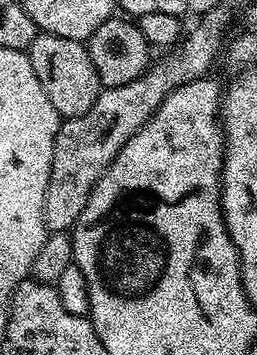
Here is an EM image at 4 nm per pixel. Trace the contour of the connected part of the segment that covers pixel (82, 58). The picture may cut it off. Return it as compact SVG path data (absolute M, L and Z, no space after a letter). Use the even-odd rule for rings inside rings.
M46 33L36 34L29 48L33 73L37 73L37 81L41 81L41 89L45 89L45 97L53 101L53 109L63 119L81 117L89 105L97 101L100 93L97 69L93 69L93 61L89 61L86 42L69 37L57 37Z

